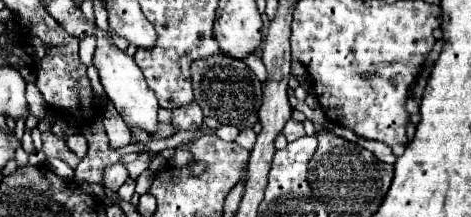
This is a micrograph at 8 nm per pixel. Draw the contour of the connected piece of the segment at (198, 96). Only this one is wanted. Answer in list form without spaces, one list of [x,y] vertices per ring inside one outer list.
[[[225,54],[195,60],[191,64],[191,78],[193,78],[195,102],[201,106],[205,116],[213,116],[221,124],[231,124],[239,130],[251,128],[255,122],[259,122],[257,116],[259,116],[261,82],[243,60]]]

